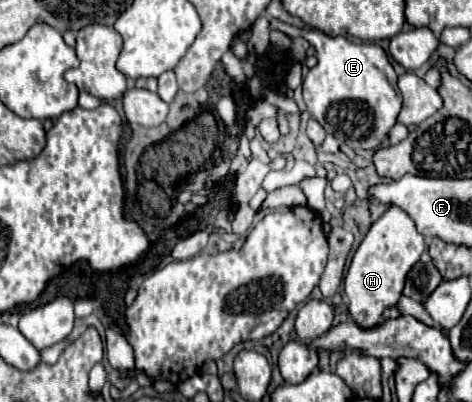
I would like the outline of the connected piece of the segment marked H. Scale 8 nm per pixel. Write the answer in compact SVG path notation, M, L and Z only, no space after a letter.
M390 206L380 220L372 224L360 248L356 250L352 264L346 272L346 290L344 298L348 304L348 316L360 328L376 328L382 324L384 310L398 304L406 274L420 260L420 254L426 250L422 234L418 234L410 216L398 206Z

